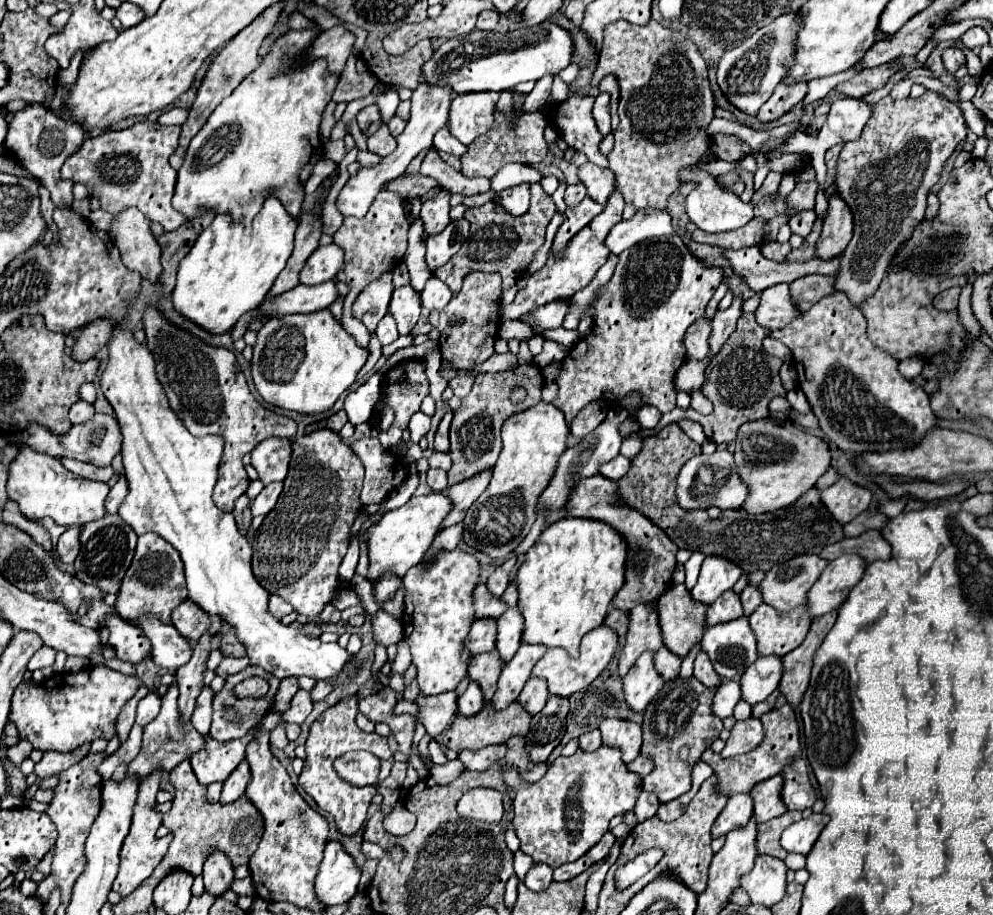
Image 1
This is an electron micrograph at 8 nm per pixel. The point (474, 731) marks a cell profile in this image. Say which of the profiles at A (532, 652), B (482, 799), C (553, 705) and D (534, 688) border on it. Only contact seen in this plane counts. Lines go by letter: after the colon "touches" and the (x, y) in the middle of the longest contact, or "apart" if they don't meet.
A: touches (500, 710)
B: apart
C: touches (529, 725)
D: touches (524, 708)

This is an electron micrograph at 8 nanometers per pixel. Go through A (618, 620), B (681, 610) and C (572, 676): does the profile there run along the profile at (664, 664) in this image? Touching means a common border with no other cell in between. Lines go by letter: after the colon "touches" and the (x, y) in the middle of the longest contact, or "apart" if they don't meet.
A: apart
B: touches (672, 652)
C: apart

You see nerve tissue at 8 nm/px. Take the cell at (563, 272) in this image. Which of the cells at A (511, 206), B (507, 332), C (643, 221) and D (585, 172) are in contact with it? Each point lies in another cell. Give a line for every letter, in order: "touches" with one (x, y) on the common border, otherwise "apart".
A: apart
B: touches (510, 319)
C: touches (607, 233)
D: touches (609, 197)

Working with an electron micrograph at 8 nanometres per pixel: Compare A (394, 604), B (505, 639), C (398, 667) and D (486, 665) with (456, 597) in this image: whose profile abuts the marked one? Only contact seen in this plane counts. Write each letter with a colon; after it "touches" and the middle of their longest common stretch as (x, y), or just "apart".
A: touches (403, 601)
B: apart
C: touches (409, 648)
D: touches (468, 666)

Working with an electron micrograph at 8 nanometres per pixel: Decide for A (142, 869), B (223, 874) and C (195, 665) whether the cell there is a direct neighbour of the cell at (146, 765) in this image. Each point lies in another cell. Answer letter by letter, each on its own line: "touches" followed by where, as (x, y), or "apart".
A: touches (150, 774)
B: apart
C: touches (177, 702)

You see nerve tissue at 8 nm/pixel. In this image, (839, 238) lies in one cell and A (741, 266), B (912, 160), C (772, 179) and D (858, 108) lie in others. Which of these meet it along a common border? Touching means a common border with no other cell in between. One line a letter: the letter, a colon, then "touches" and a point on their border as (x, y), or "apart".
A: touches (826, 259)
B: touches (852, 217)
C: apart
D: touches (827, 209)

